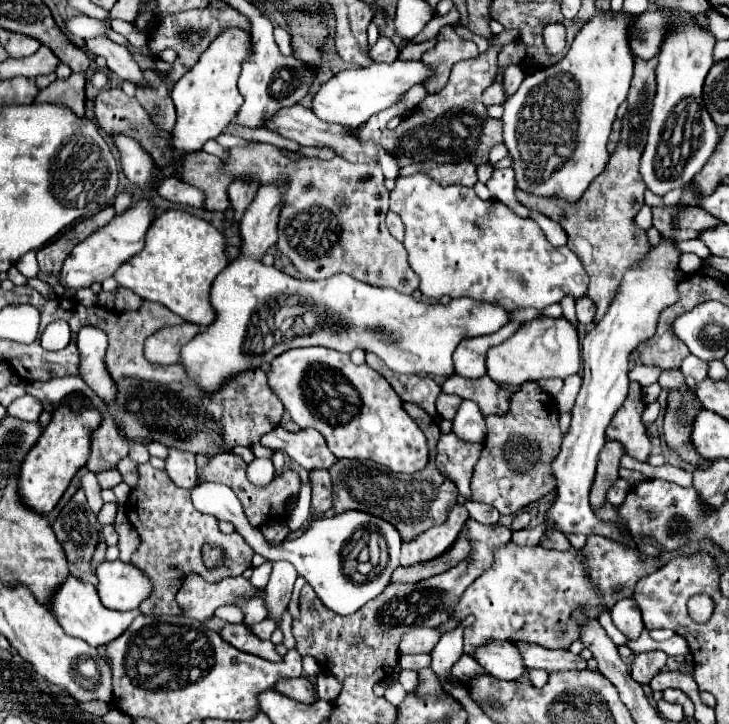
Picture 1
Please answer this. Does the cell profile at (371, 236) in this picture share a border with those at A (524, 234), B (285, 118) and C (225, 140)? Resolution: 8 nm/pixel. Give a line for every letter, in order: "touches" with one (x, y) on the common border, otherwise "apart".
A: touches (410, 265)
B: touches (364, 162)
C: touches (239, 145)

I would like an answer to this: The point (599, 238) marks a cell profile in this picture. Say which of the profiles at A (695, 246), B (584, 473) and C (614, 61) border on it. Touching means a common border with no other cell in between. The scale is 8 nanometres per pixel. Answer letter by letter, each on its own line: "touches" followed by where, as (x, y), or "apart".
A: apart
B: touches (620, 284)
C: touches (564, 198)

